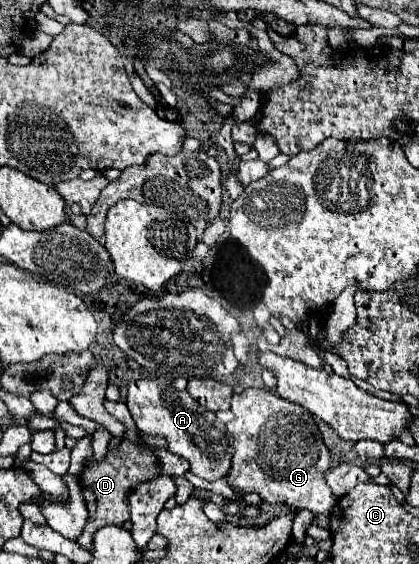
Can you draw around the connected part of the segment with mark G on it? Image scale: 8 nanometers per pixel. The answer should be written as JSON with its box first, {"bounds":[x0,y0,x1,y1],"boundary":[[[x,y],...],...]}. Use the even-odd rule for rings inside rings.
{"bounds":[227,388,337,514],"boundary":[[[247,388],[241,394],[233,394],[231,410],[235,414],[235,420],[227,424],[227,430],[235,436],[235,456],[227,474],[227,484],[237,494],[257,492],[263,500],[271,504],[289,504],[299,510],[305,508],[317,514],[329,514],[337,500],[325,484],[325,472],[329,468],[329,450],[321,442],[319,430],[311,420],[311,414],[305,408],[283,400],[281,396],[259,388]]]}

